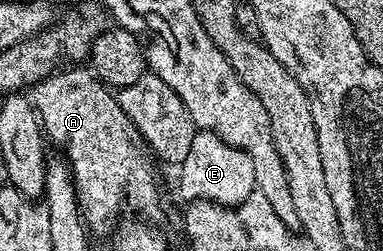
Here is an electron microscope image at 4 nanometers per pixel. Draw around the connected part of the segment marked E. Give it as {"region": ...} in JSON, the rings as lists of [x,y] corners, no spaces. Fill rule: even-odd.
{"region":[[[204,131],[194,132],[191,151],[181,161],[181,197],[185,203],[211,201],[214,205],[232,207],[243,203],[254,193],[257,184],[252,157],[225,144],[219,137]]]}

